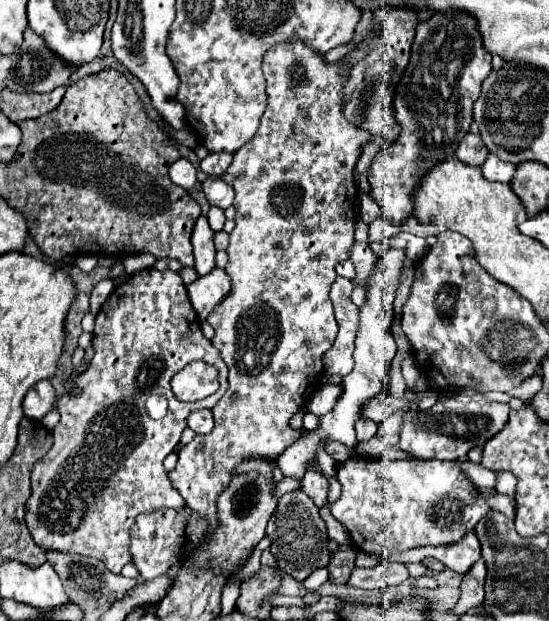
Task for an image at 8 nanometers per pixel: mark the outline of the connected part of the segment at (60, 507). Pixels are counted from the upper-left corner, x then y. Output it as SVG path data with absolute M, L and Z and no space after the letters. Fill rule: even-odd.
M157 268L139 270L137 276L133 276L133 282L115 286L113 294L107 298L95 318L93 350L95 356L91 366L83 372L83 376L75 378L75 384L83 390L81 396L71 398L71 382L67 382L67 394L57 400L61 420L53 428L55 444L49 454L33 468L33 492L27 500L25 524L41 548L93 556L101 560L111 572L119 574L121 568L131 562L129 530L133 528L137 514L151 514L165 508L185 508L185 500L169 482L163 460L179 444L189 412L199 408L213 408L227 392L227 366L221 354L203 336L201 324L189 302L179 272L159 272ZM193 360L203 360L219 370L219 390L201 402L181 402L173 398L169 382L185 364ZM151 394L159 394L169 400L167 416L161 420L153 420L145 412L145 402Z

